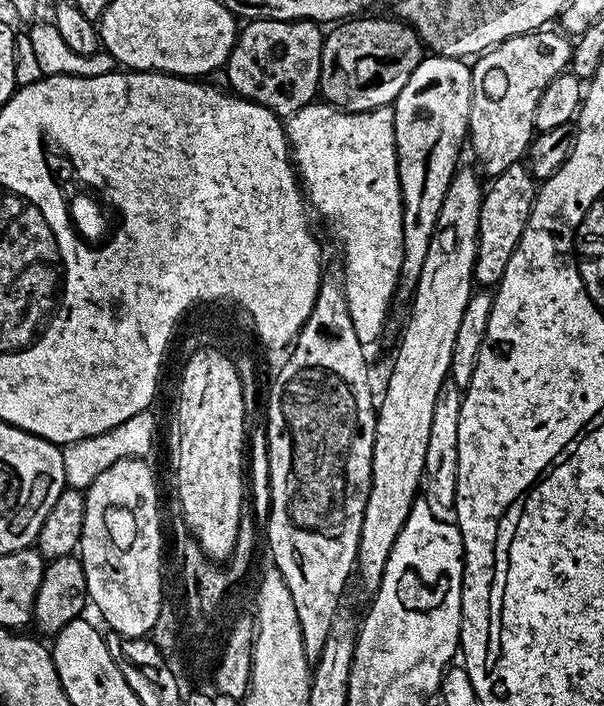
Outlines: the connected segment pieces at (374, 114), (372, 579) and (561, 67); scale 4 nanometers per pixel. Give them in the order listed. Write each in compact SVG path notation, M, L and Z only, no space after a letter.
M313 102L302 106L294 115L287 117L286 131L288 133L288 146L292 153L292 163L296 169L296 174L300 178L300 183L304 189L304 195L311 211L316 212L328 223L330 231L336 235L338 243L344 247L344 260L342 259L342 275L344 278L344 293L346 302L350 306L350 318L354 322L354 330L358 338L365 346L371 345L371 340L376 340L380 336L380 331L384 328L384 319L389 319L389 308L392 302L392 295L395 292L398 282L399 268L402 266L403 238L403 198L399 186L399 170L396 161L395 132L394 132L394 108L375 108L369 112L344 112L341 108L336 108L327 102Z
M465 166L458 167L446 190L417 290L406 312L408 321L404 324L404 333L392 360L392 373L388 376L384 397L378 400L372 481L362 518L360 545L356 551L358 578L360 576L364 582L368 594L379 588L394 538L398 538L421 491L434 402L439 386L452 371L454 338L458 338L458 326L462 323L462 314L466 314L466 302L470 302L474 291L478 214L484 188L480 184L481 177L473 172Z
M537 30L518 34L514 38L506 38L498 46L475 57L471 65L473 76L473 93L470 94L470 116L467 139L472 142L472 152L480 163L479 171L491 178L502 174L506 166L514 166L525 159L528 145L536 132L534 126L534 110L538 110L538 98L550 86L554 78L558 78L572 63L573 41L559 30Z

